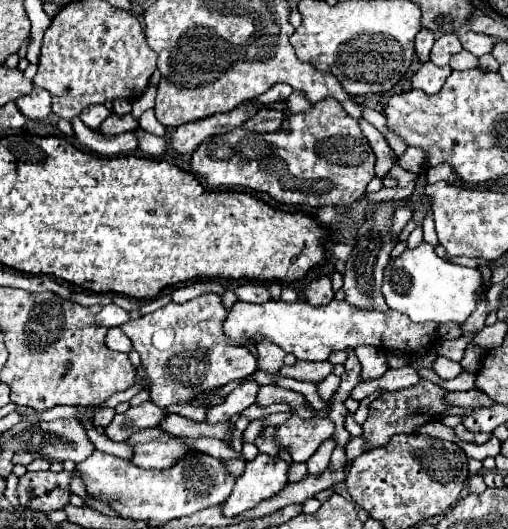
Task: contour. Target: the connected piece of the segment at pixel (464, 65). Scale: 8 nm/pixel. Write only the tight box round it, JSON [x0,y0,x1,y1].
[450,51,478,71]

